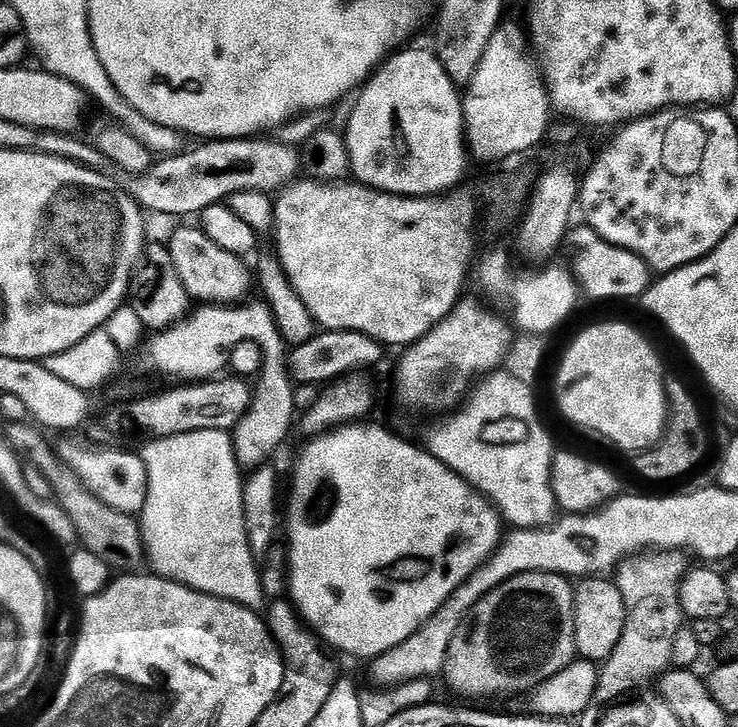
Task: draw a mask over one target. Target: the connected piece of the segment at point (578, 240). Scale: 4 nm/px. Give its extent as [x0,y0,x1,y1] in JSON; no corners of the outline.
[570,226,653,300]

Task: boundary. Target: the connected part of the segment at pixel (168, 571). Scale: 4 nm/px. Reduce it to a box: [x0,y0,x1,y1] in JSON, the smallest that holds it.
[138,430,266,614]

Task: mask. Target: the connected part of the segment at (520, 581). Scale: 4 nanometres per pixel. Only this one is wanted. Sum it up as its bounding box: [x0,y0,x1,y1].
[442,572,577,696]

